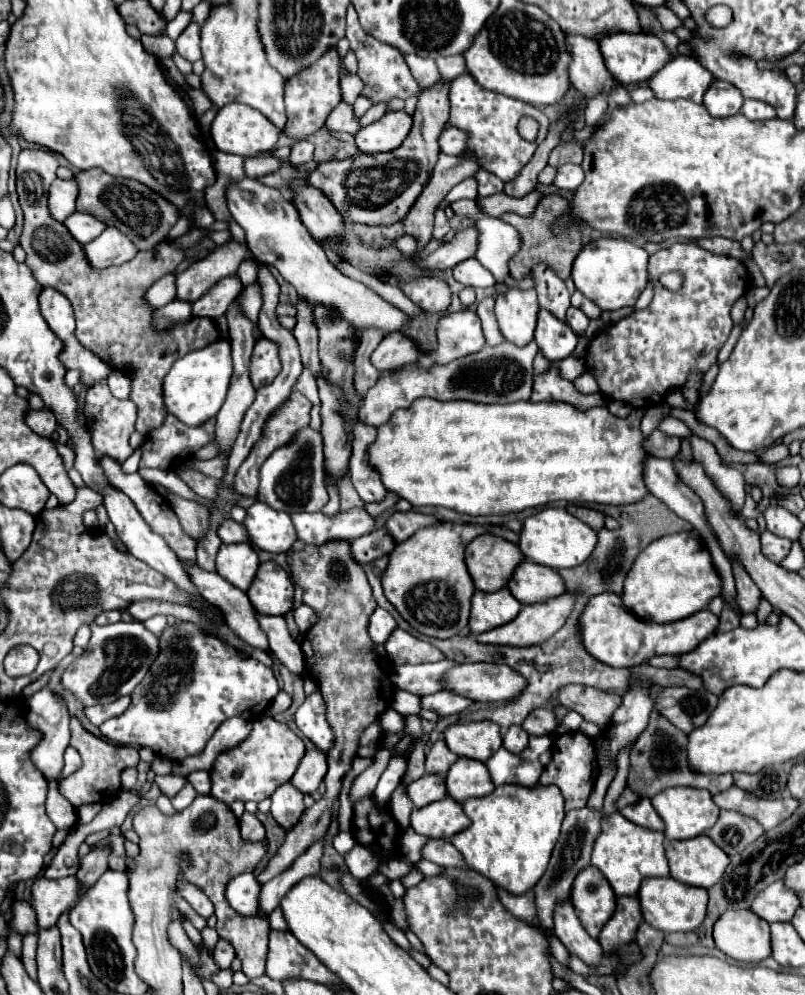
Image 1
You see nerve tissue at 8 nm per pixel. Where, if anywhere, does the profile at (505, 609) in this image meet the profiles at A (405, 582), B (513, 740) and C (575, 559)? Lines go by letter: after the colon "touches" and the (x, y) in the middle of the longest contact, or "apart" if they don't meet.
A: touches (470, 608)
B: apart
C: apart

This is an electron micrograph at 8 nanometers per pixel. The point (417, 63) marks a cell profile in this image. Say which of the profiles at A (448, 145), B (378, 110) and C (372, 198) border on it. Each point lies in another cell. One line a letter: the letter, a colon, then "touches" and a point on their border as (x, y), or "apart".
A: apart
B: apart
C: touches (431, 85)

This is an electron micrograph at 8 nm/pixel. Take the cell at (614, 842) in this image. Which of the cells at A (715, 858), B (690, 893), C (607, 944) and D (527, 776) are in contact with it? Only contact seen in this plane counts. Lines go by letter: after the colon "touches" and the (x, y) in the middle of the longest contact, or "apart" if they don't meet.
A: touches (666, 857)
B: touches (650, 876)
C: touches (627, 895)
D: apart

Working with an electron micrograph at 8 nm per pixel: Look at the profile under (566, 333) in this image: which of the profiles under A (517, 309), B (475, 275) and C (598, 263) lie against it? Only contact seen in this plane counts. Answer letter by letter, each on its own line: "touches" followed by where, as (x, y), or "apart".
A: touches (536, 323)
B: apart
C: apart

